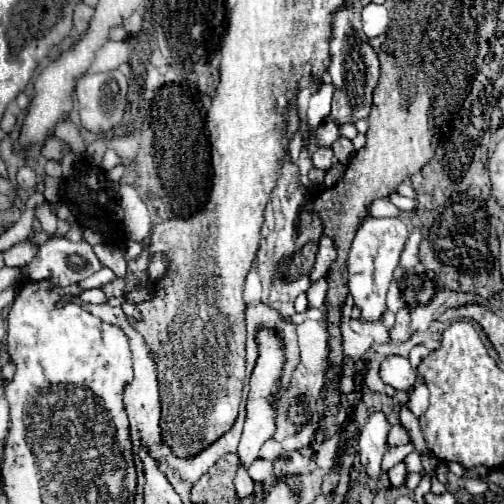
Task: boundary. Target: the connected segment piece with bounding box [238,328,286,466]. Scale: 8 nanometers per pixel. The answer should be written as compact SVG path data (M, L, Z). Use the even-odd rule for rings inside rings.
M260 328L256 332L256 344L258 344L258 360L256 366L252 370L250 376L250 394L248 394L248 402L246 402L246 422L244 422L244 434L242 440L238 444L238 458L244 466L250 466L256 458L258 458L258 450L262 448L262 444L274 436L276 432L276 406L274 406L274 398L280 392L280 376L286 364L286 356L284 356L284 342L278 334L278 330L272 328Z

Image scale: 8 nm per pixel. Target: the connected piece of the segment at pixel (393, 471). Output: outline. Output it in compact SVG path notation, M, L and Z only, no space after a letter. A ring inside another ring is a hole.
M398 462L396 466L392 466L390 470L388 470L388 476L390 476L390 482L392 482L392 486L400 486L404 480L406 480L406 466L404 466L404 462Z

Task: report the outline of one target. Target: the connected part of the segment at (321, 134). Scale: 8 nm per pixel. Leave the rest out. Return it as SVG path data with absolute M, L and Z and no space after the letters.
M324 118L316 130L316 144L318 146L332 146L338 138L340 138L338 126L330 118Z

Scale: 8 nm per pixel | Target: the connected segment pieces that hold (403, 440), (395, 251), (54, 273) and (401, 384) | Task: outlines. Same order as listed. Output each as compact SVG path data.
M396 424L396 426L390 428L388 446L400 446L400 444L408 444L408 442L410 442L410 438L408 438L408 434L406 434L402 424Z
M368 216L352 242L348 256L348 286L354 304L360 310L362 322L376 322L386 312L386 292L392 282L392 274L400 262L400 254L408 240L408 228L400 218L372 218Z
M54 238L54 240L48 240L46 244L40 246L36 258L28 266L22 268L22 276L26 280L52 278L54 286L66 288L66 286L72 286L72 284L78 284L78 282L86 280L88 276L92 276L100 268L102 268L102 262L98 260L98 256L94 254L94 248L86 240L72 242L68 238Z
M388 356L382 362L380 376L382 376L384 384L390 384L396 390L404 390L404 392L412 390L416 380L418 380L418 374L410 366L410 362L406 358L400 358L400 356Z

